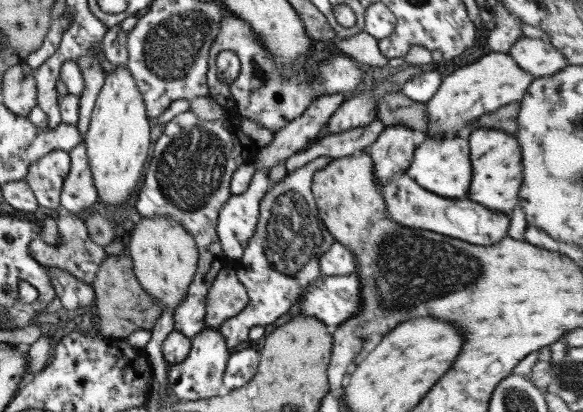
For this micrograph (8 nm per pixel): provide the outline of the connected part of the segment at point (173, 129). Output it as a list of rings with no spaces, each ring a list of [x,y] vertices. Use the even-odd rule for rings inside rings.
[[[191,110],[176,115],[164,125],[161,135],[154,141],[134,207],[140,217],[165,215],[177,221],[195,241],[198,253],[196,270],[187,287],[187,295],[175,307],[172,316],[173,329],[191,339],[203,329],[206,293],[223,267],[221,259],[226,258],[215,228],[220,207],[230,196],[231,174],[241,164],[250,162],[257,147],[237,125],[225,119],[201,119]]]

